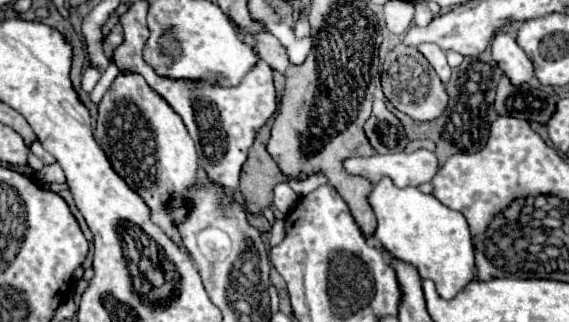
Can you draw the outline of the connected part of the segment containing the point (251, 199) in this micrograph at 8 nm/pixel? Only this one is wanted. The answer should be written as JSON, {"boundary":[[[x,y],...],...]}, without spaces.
{"boundary":[[[269,119],[267,124],[257,134],[257,140],[249,148],[249,158],[241,170],[241,192],[245,196],[249,212],[263,212],[273,202],[273,188],[279,182],[289,182],[277,162],[267,152],[267,140],[271,134],[274,119]]]}

